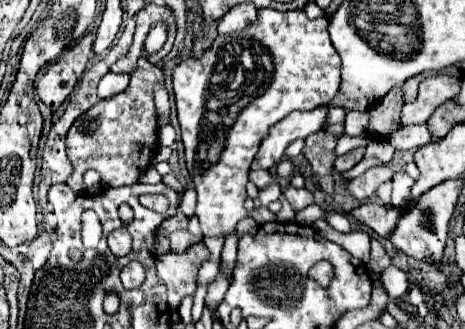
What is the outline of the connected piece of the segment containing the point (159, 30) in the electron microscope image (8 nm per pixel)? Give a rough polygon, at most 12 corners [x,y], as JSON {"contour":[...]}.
{"contour":[[156,22],[146,38],[148,54],[162,48],[166,24]]}

